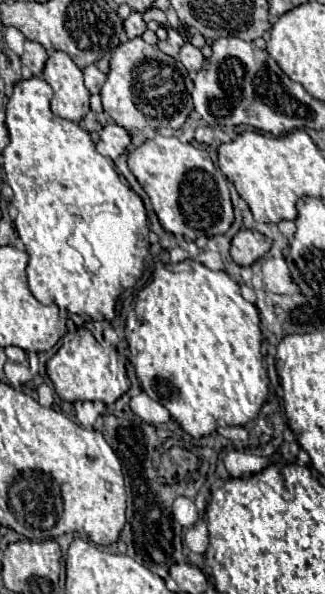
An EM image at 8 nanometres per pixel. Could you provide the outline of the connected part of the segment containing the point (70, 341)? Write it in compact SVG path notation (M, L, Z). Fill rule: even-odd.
M78 328L62 338L58 352L46 362L46 374L54 384L56 394L66 402L78 400L100 400L104 404L114 404L130 388L125 363L116 348L100 346L90 330Z

